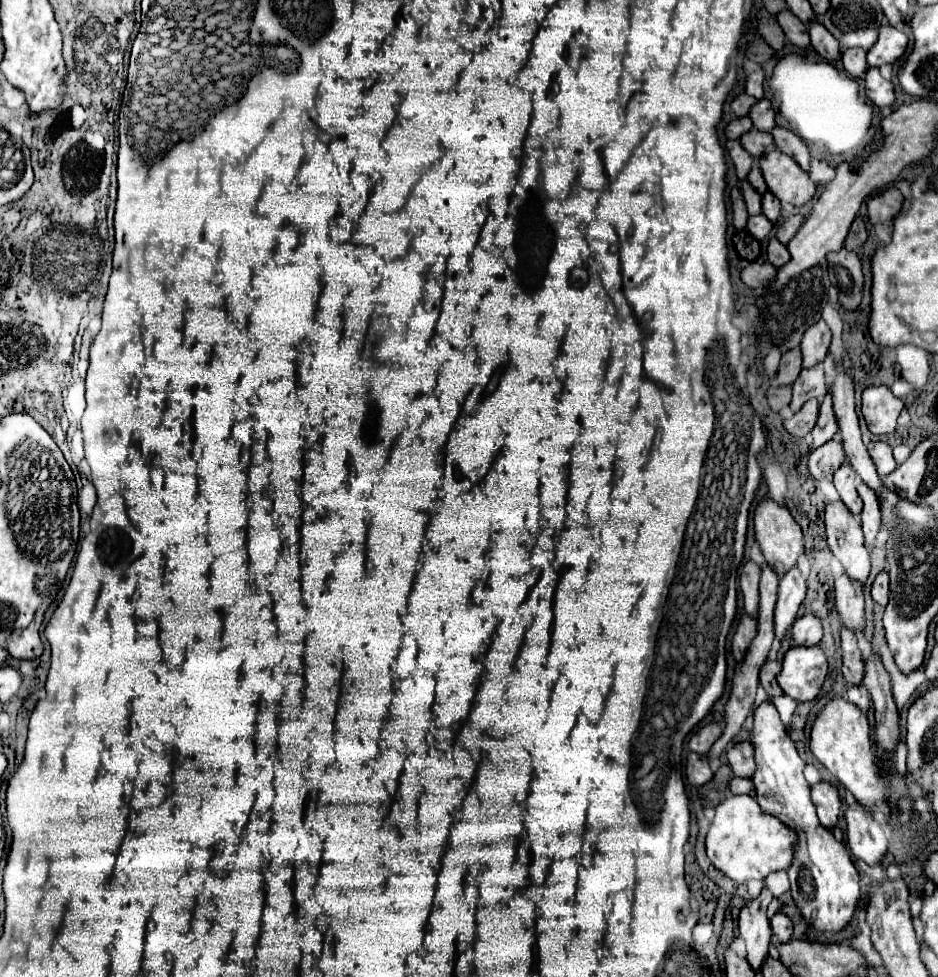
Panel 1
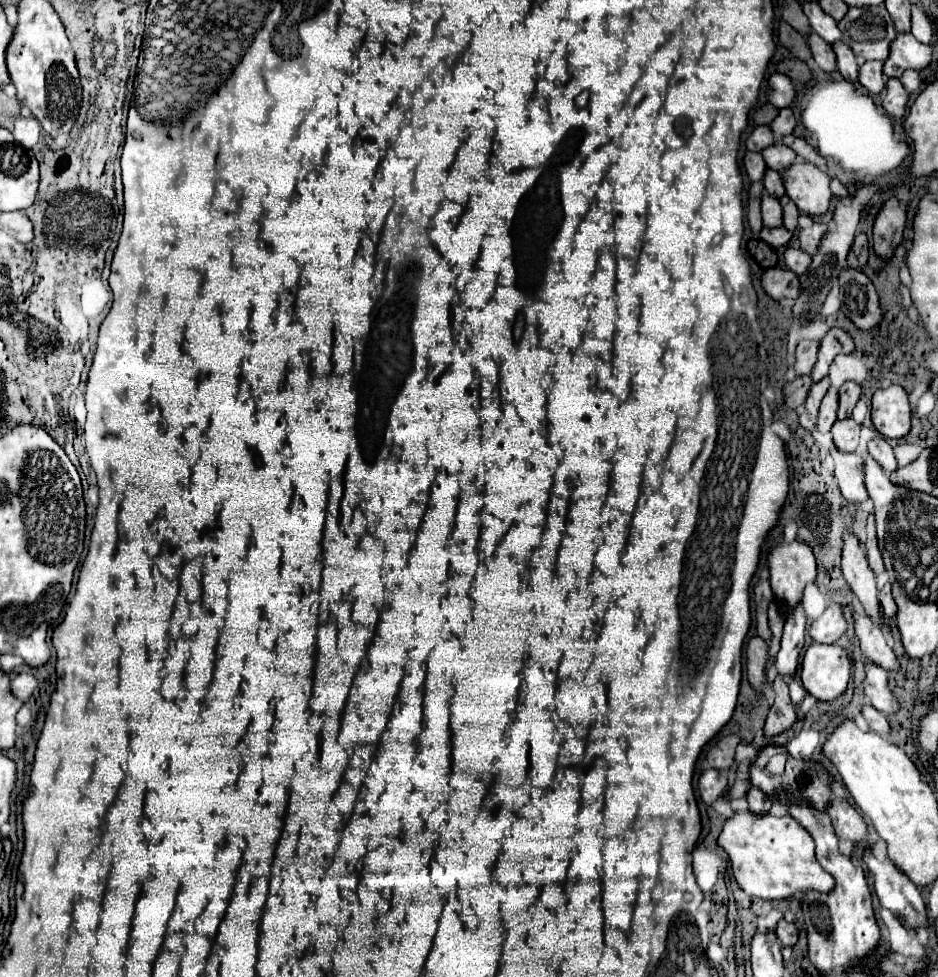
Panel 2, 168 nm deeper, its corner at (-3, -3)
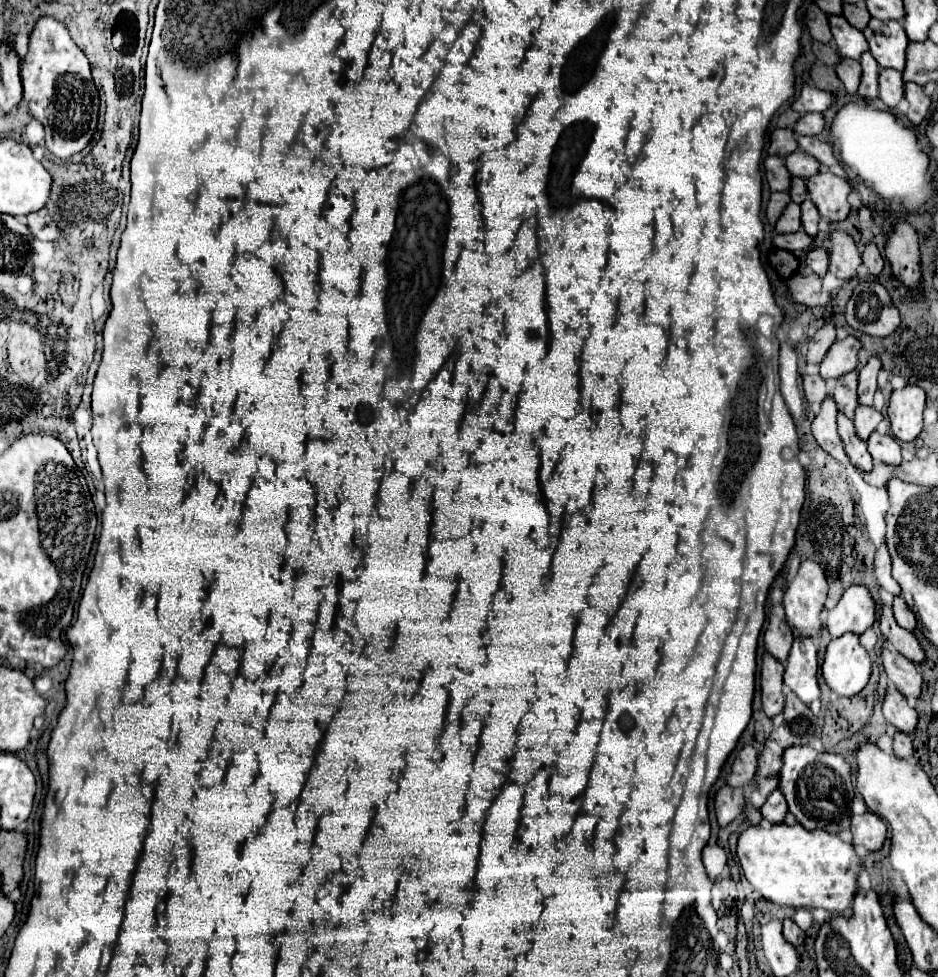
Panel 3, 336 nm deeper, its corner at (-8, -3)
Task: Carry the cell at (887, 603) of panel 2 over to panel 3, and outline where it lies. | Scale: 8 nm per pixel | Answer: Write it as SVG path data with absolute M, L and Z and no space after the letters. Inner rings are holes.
M899 596L895 598L893 602L893 614L895 614L895 620L909 632L915 632L917 628L917 620L915 620L915 614L909 610L909 606L905 604L905 600Z

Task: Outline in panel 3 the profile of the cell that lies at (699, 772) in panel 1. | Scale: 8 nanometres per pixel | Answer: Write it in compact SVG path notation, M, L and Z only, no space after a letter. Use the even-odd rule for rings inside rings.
M723 786L715 796L715 812L719 826L731 824L735 818L739 818L745 812L745 800L741 788Z

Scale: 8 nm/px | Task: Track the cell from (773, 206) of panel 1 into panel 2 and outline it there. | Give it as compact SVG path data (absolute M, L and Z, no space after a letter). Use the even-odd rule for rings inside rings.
M782 196L780 204L782 204L782 210L784 210L784 228L794 232L796 220L798 220L798 208L796 208L796 204L788 196Z

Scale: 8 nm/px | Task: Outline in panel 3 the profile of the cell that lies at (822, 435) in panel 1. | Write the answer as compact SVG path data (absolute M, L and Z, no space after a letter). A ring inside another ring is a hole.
M873 356L869 364L859 372L859 404L867 404L867 406L873 404L879 370L881 370L881 360Z

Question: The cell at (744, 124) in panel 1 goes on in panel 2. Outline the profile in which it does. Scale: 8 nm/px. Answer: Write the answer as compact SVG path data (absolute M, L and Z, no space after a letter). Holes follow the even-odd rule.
M756 126L752 130L752 134L746 138L746 148L752 152L760 152L770 144L774 144L774 136L770 132L770 126Z

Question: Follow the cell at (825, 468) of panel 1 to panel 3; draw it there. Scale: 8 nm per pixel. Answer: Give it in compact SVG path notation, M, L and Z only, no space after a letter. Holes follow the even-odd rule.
M859 406L855 412L855 430L859 434L859 438L867 440L869 434L877 428L877 424L883 420L883 414L879 410L875 410L873 406Z

